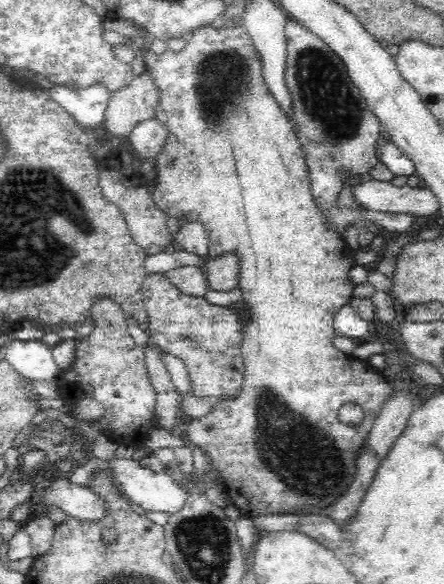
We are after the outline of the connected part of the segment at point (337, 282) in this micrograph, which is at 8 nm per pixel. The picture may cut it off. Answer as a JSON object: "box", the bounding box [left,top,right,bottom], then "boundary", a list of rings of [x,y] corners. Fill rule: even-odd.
{"box":[134,21,387,519],"boundary":[[[239,21],[232,27],[226,25],[222,28],[213,28],[210,24],[199,24],[185,37],[185,41],[184,48],[177,52],[167,49],[161,54],[155,54],[145,48],[142,42],[140,42],[140,48],[134,50],[140,52],[143,62],[145,62],[145,72],[153,83],[151,87],[153,87],[157,102],[153,106],[152,118],[161,122],[164,130],[163,141],[160,142],[157,156],[154,158],[156,161],[154,166],[156,183],[152,197],[157,209],[167,214],[172,212],[183,214],[188,221],[199,222],[202,225],[207,236],[208,258],[210,260],[223,256],[235,257],[236,287],[241,290],[242,300],[247,306],[245,312],[247,312],[248,323],[241,326],[240,352],[244,361],[244,372],[239,394],[231,401],[216,403],[212,413],[198,419],[191,419],[184,431],[184,439],[193,447],[198,446],[210,455],[212,464],[218,471],[218,484],[241,514],[249,519],[264,513],[289,513],[293,508],[303,508],[303,506],[325,508],[335,498],[342,496],[348,488],[348,484],[353,480],[355,454],[357,454],[361,442],[370,434],[377,408],[387,394],[385,391],[387,385],[385,385],[383,375],[379,375],[379,372],[369,366],[367,361],[361,361],[352,355],[345,355],[333,346],[333,340],[337,336],[334,329],[335,313],[342,306],[349,304],[355,287],[348,279],[348,273],[354,266],[355,251],[350,250],[344,240],[340,240],[340,236],[328,232],[324,224],[320,223],[320,216],[316,215],[316,207],[311,199],[311,193],[309,193],[307,169],[303,163],[303,153],[301,153],[294,124],[274,97],[270,85],[264,80],[259,53],[244,25]],[[347,402],[353,402],[357,406],[361,406],[363,410],[363,420],[357,425],[347,425],[339,421],[339,408]]]}

